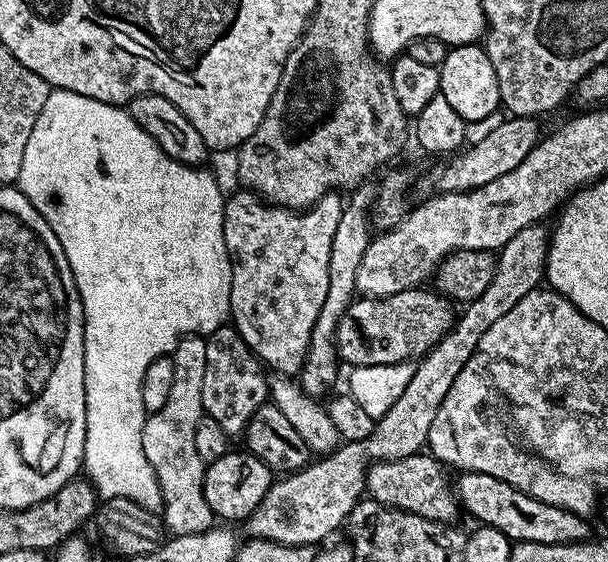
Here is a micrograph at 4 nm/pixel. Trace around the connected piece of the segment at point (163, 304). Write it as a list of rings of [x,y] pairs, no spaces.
[[[53,89],[47,95],[47,103],[43,103],[43,111],[39,111],[39,119],[35,119],[35,127],[31,127],[31,139],[27,139],[27,147],[23,150],[23,167],[19,171],[16,184],[19,186],[21,193],[27,195],[27,199],[33,204],[35,211],[39,211],[39,215],[43,215],[43,219],[47,219],[47,223],[51,227],[51,231],[55,231],[59,243],[63,243],[63,251],[67,255],[67,263],[73,272],[75,287],[79,291],[81,302],[83,303],[83,319],[85,320],[85,330],[83,331],[83,367],[85,368],[85,460],[83,462],[83,473],[89,482],[93,484],[98,498],[101,499],[118,497],[119,499],[131,499],[135,503],[139,503],[144,509],[157,511],[162,508],[159,479],[155,475],[151,463],[147,463],[147,455],[143,455],[143,427],[145,426],[147,416],[143,407],[143,375],[147,375],[147,367],[151,367],[151,363],[155,363],[155,359],[172,355],[182,337],[211,334],[230,320],[229,304],[231,303],[231,271],[233,270],[233,264],[229,261],[227,243],[223,235],[226,194],[224,192],[221,193],[216,179],[207,170],[208,168],[205,167],[184,165],[175,159],[171,159],[171,155],[167,155],[167,151],[163,151],[163,147],[159,147],[159,143],[155,143],[155,139],[151,139],[151,135],[147,131],[143,131],[143,127],[139,127],[139,123],[124,108],[108,105],[102,101],[91,99],[87,95],[79,95],[66,89]]]

